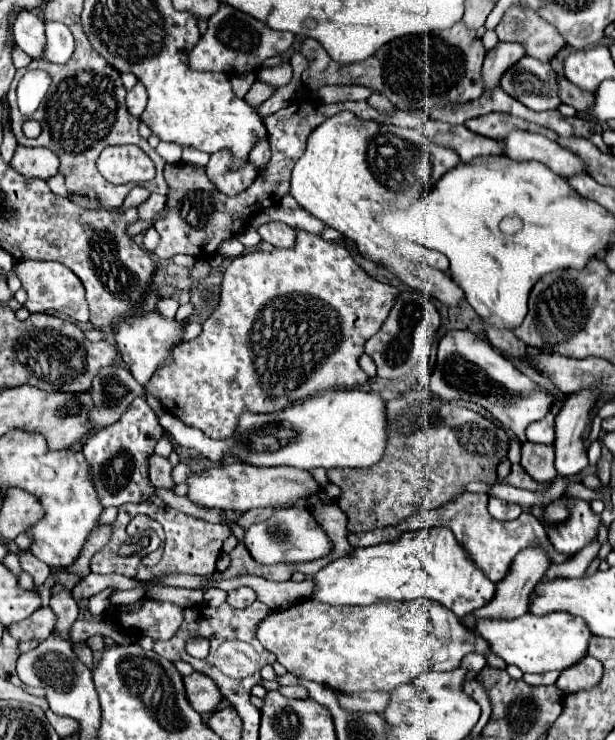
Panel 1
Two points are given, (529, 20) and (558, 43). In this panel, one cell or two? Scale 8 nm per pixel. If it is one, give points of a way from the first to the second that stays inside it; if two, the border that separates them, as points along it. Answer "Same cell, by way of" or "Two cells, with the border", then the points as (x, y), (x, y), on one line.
Same cell, by way of (543, 31)

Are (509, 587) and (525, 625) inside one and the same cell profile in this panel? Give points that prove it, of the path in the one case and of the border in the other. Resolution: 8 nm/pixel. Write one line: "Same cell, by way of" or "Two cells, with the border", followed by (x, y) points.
Two cells, with the border (477, 634), (476, 624), (478, 623), (479, 619), (511, 620), (514, 618), (520, 618), (520, 616), (523, 616), (524, 614), (530, 612)

